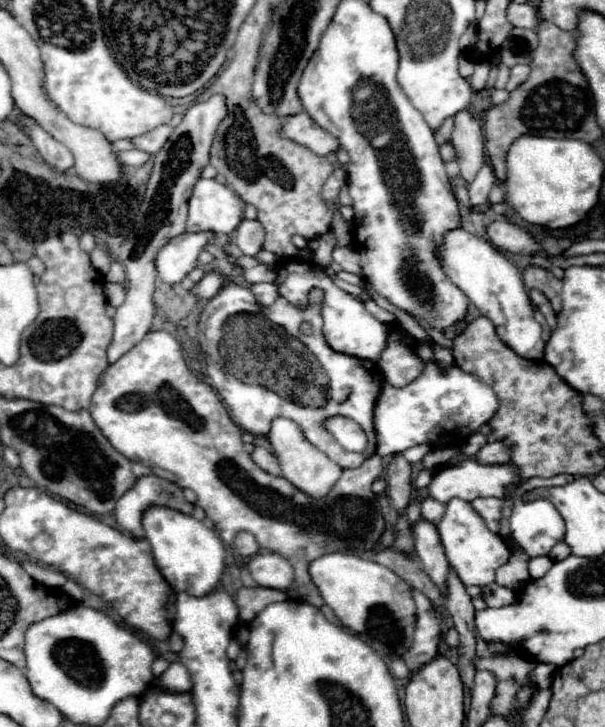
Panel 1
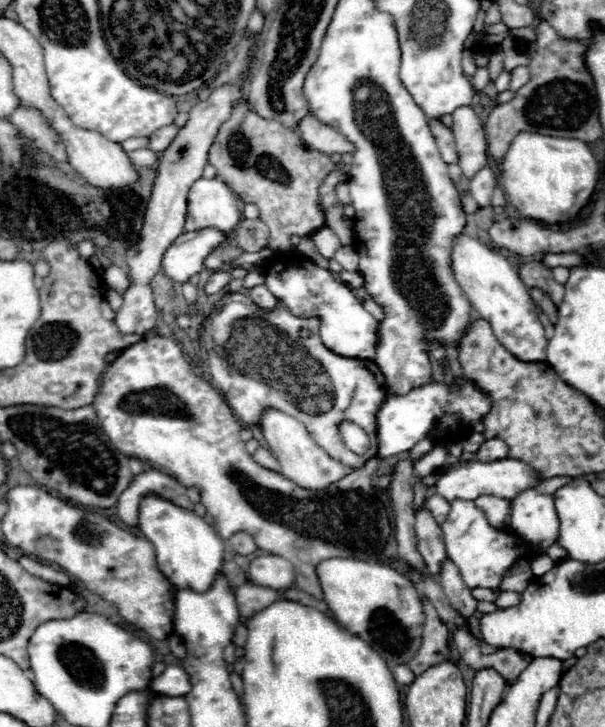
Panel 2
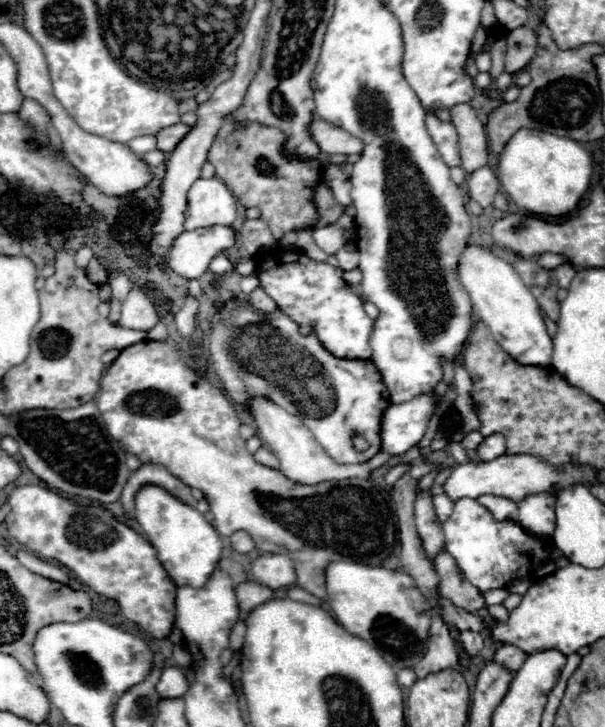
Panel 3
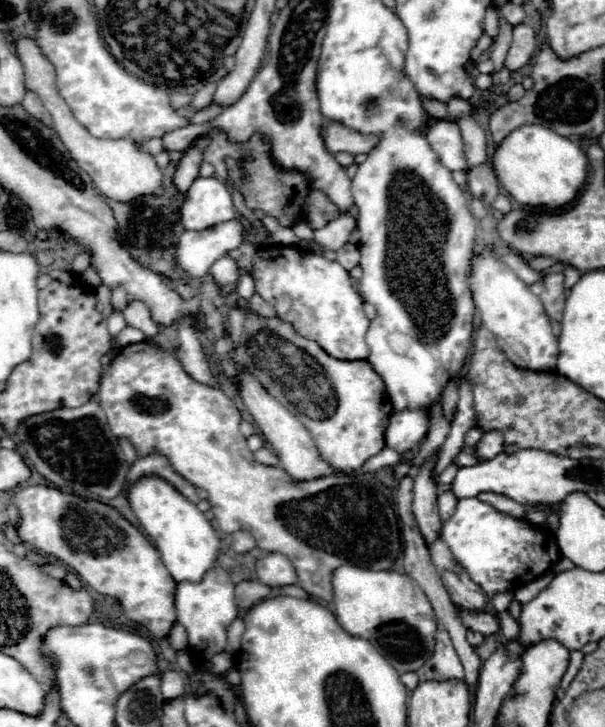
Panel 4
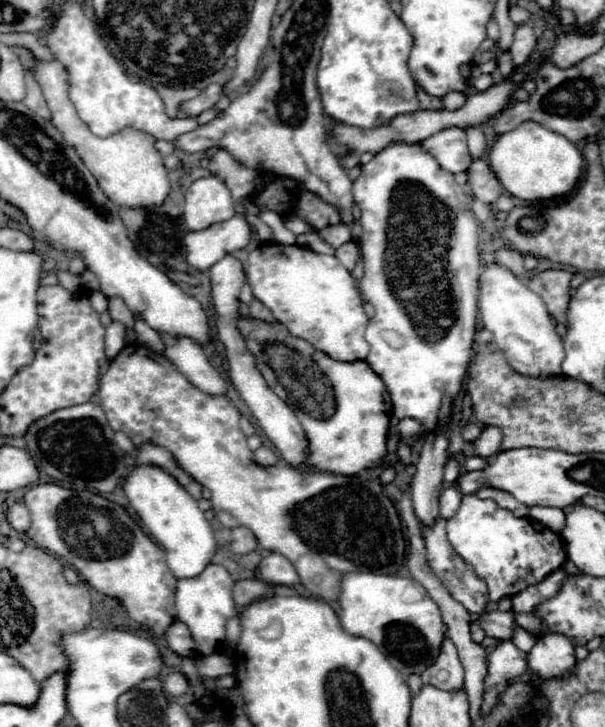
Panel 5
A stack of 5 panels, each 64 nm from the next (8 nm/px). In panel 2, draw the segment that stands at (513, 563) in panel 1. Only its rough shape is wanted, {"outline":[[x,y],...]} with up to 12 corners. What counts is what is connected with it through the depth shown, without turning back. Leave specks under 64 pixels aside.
{"outline":[[520,560],[502,580],[500,590],[524,592],[532,580],[528,560]]}

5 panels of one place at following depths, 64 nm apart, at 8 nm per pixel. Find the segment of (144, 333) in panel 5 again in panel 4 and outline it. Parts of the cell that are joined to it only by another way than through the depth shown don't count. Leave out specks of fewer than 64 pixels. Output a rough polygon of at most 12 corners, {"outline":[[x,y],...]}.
{"outline":[[142,302],[124,310],[128,326],[142,330],[148,342],[156,342],[158,326]]}

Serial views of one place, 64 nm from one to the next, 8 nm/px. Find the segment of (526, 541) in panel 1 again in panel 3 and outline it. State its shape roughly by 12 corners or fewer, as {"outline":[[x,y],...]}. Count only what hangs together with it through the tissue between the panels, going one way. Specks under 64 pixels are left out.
{"outline":[[534,494],[518,504],[516,522],[550,538],[556,528],[554,494]]}

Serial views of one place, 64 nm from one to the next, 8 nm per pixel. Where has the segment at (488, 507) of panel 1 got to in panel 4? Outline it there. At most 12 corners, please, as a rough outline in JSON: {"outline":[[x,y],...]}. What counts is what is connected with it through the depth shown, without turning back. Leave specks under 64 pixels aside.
{"outline":[[482,492],[478,500],[496,510],[522,518],[526,506],[504,494]]}

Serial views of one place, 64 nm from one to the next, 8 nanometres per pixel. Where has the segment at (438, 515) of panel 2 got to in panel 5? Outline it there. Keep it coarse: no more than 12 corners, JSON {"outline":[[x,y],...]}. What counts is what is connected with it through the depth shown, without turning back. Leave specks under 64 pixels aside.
{"outline":[[456,486],[440,494],[440,516],[452,518],[462,502]]}

